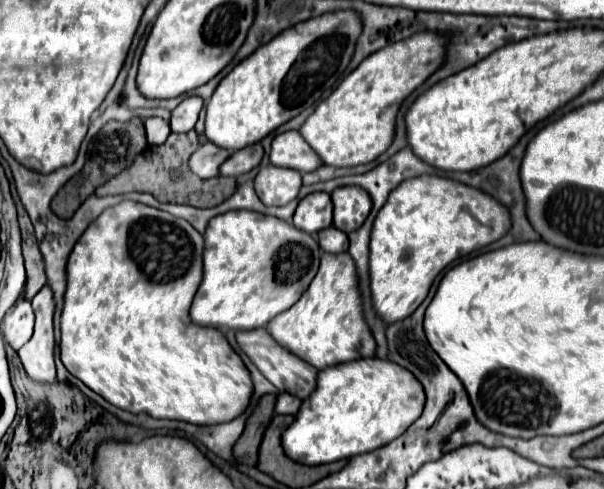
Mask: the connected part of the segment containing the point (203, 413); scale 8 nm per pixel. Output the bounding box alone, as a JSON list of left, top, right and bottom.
[61,200,253,426]

